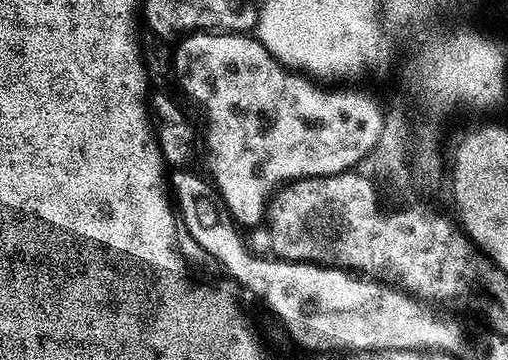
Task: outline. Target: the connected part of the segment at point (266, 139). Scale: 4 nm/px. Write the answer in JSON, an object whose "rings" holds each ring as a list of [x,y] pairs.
{"rings":[[[196,31],[184,36],[183,41],[176,49],[173,49],[173,77],[179,80],[179,85],[183,88],[183,93],[192,101],[199,105],[203,112],[203,161],[207,164],[206,176],[215,191],[223,202],[227,213],[231,216],[232,222],[236,226],[264,224],[265,218],[269,213],[269,202],[273,194],[280,187],[299,180],[300,177],[328,177],[354,170],[359,162],[363,160],[365,146],[367,145],[367,123],[359,123],[361,135],[357,135],[357,121],[351,123],[351,119],[357,119],[353,111],[345,111],[345,97],[341,95],[295,95],[295,72],[288,69],[273,54],[263,46],[258,39],[251,35],[242,33],[225,33],[222,31]]]}

